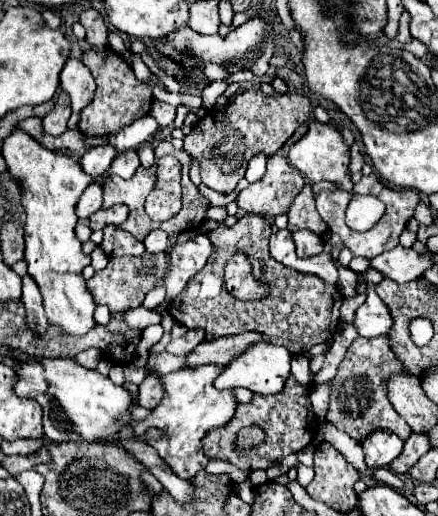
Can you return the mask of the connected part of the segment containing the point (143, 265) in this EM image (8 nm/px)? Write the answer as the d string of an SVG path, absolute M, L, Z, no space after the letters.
M143 253L139 257L111 257L109 265L101 271L97 271L89 281L87 289L95 297L95 303L103 303L109 307L111 313L127 311L133 307L139 307L145 299L145 295L157 285L157 281L167 271L167 253Z

